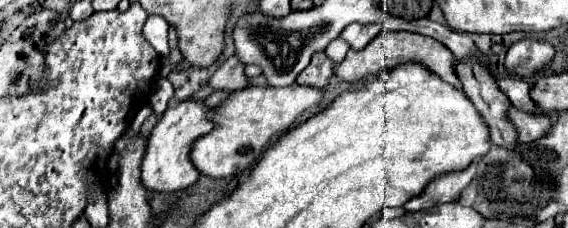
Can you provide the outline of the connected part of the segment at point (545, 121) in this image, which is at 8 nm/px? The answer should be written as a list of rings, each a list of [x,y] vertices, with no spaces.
[[[513,108],[509,112],[509,118],[513,120],[515,128],[519,130],[519,138],[521,142],[535,142],[547,136],[549,128],[551,128],[551,118],[547,114],[529,114],[529,112],[521,112],[517,108]]]

